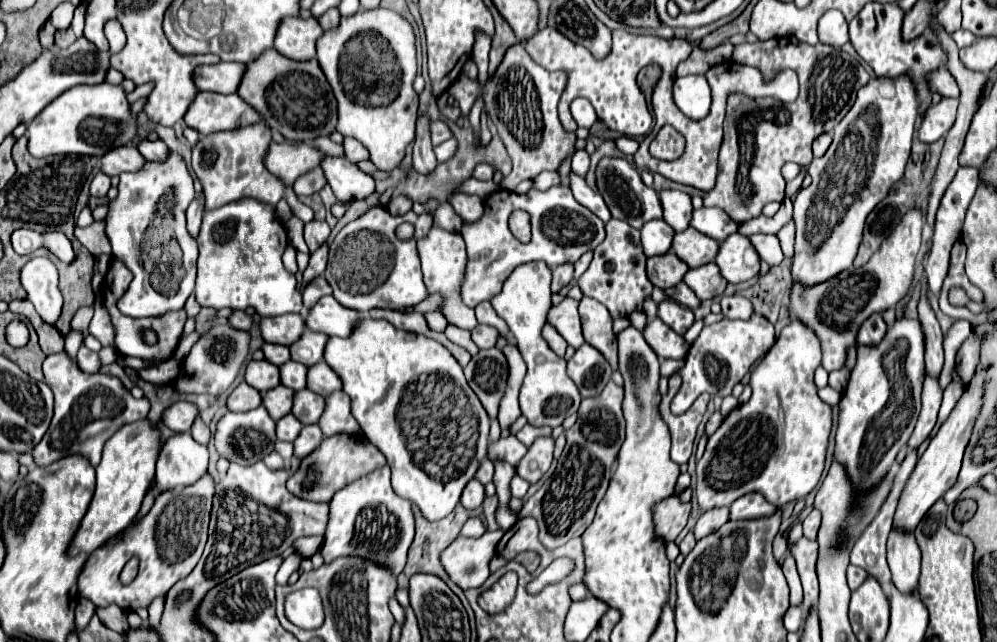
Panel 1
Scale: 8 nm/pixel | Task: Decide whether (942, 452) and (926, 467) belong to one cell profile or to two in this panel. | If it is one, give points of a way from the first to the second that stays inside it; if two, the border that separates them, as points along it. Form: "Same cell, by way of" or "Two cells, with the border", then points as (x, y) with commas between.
Same cell, by way of (939, 465)

